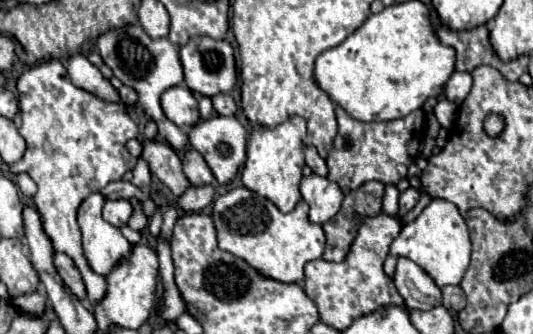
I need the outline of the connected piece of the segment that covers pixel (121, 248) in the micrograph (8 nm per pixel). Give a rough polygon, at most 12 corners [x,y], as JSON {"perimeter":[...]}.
{"perimeter":[[88,195],[78,209],[84,255],[108,275],[132,245],[102,219],[104,197]]}

